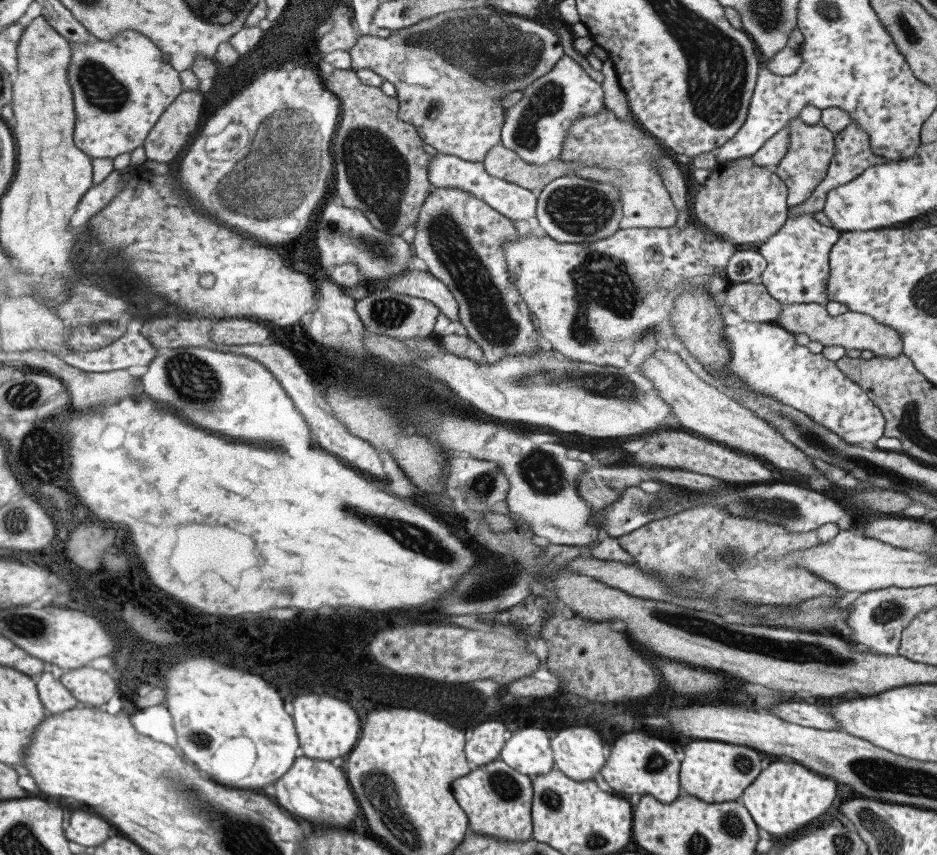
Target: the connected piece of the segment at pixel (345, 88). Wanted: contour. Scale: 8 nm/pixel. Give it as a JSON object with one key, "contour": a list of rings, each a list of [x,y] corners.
{"contour":[[[353,68],[334,69],[322,81],[324,87],[340,103],[339,122],[331,143],[335,169],[332,193],[341,198],[343,206],[360,210],[373,228],[387,234],[400,235],[405,228],[415,224],[420,206],[433,188],[428,181],[426,169],[431,156],[423,151],[423,142],[417,129],[412,124],[397,118],[396,98],[385,96],[379,87],[364,85],[357,78]]]}

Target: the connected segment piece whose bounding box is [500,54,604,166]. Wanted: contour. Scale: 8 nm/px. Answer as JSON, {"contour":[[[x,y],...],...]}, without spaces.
{"contour":[[[564,54],[549,72],[537,77],[521,92],[521,99],[505,109],[500,141],[506,149],[516,152],[519,158],[537,166],[560,158],[562,142],[569,125],[576,118],[598,114],[604,108],[601,85],[592,80],[575,60]]]}

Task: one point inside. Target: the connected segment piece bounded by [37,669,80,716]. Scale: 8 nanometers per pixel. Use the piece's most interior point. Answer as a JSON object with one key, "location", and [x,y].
{"location":[56,697]}

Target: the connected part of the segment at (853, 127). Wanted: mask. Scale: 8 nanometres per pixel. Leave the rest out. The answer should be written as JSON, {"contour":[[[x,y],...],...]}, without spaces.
{"contour":[[[849,123],[843,130],[841,130],[841,132],[834,135],[834,147],[835,150],[829,161],[825,176],[803,204],[786,211],[788,216],[795,215],[795,211],[816,212],[822,207],[824,197],[831,188],[837,188],[837,186],[847,184],[850,180],[859,176],[859,173],[863,172],[868,166],[871,166],[872,164],[881,164],[886,160],[885,157],[880,157],[872,153],[868,134],[863,129],[860,129],[855,123]]]}

